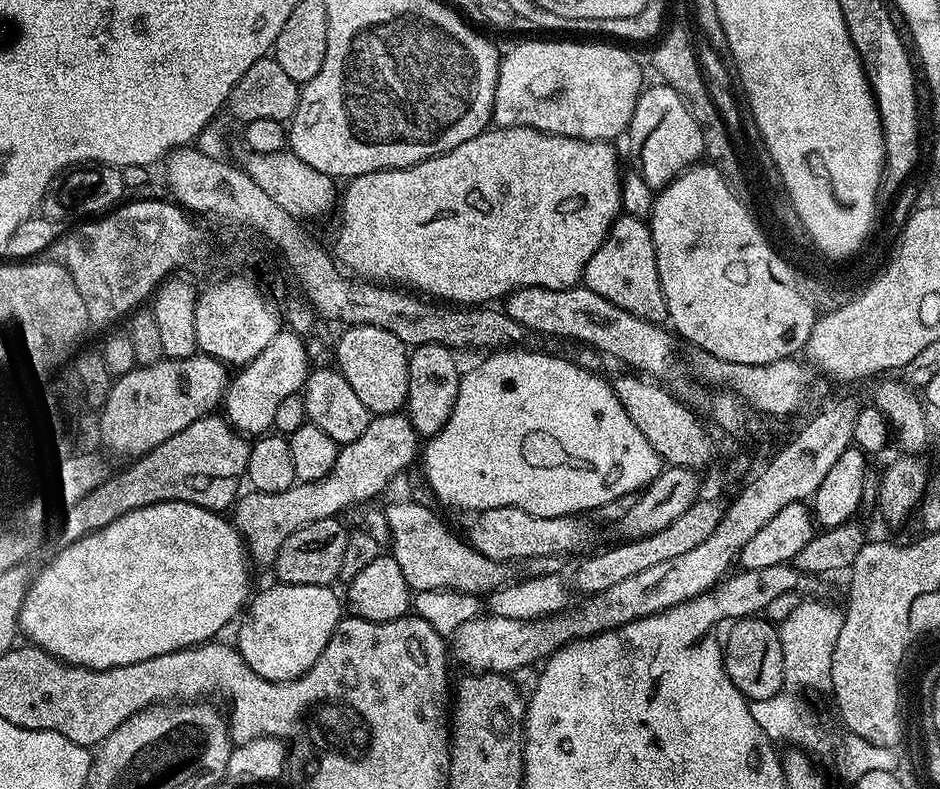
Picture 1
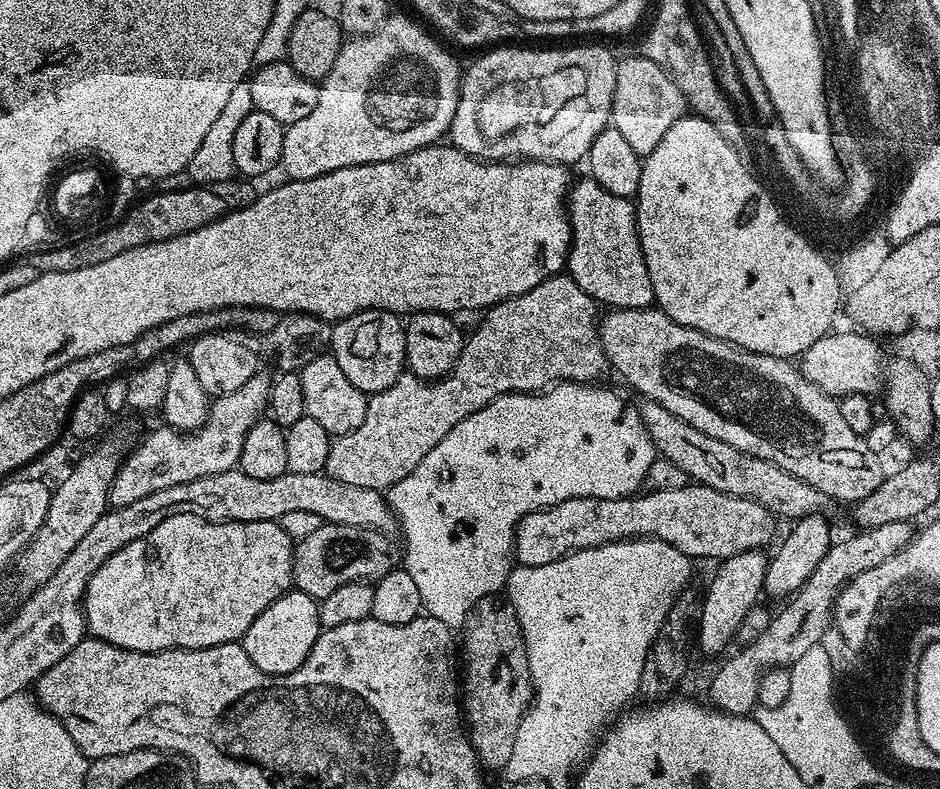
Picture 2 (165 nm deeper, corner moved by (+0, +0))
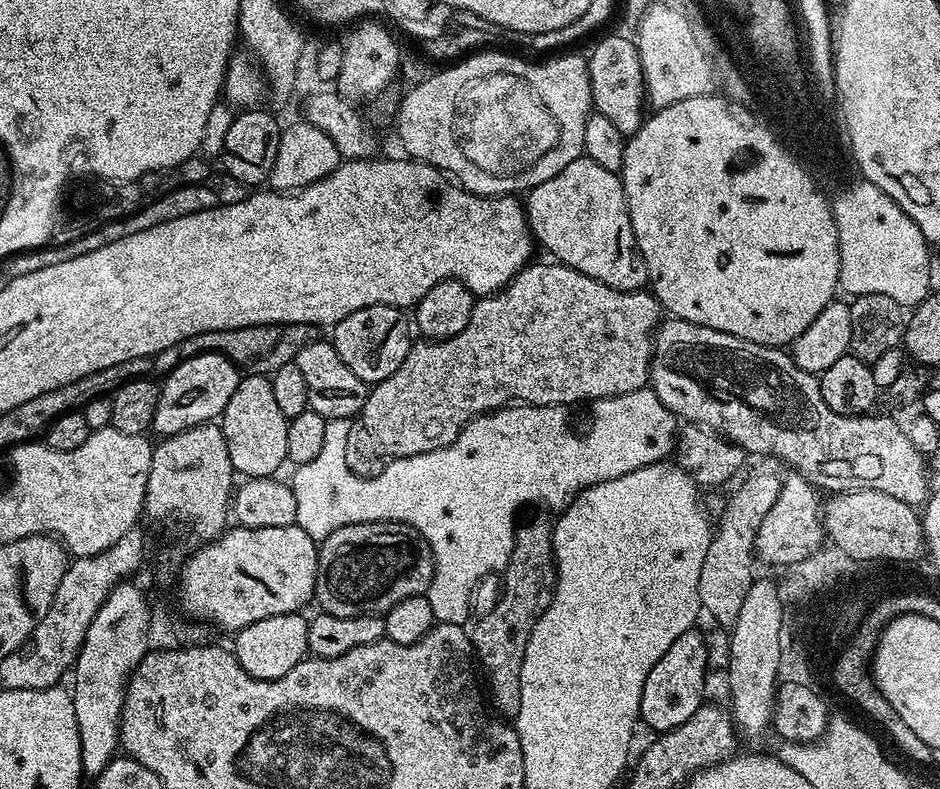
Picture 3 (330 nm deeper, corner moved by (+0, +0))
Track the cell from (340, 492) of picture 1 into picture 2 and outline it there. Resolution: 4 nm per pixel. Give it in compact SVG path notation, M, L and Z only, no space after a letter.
M567 274L546 278L538 282L534 290L526 290L526 294L518 294L487 309L483 313L484 321L477 326L473 336L465 339L462 354L447 376L427 381L421 376L401 374L394 386L368 396L368 409L362 426L350 434L333 439L327 475L338 482L350 482L350 486L390 489L402 482L406 474L413 472L418 462L422 462L422 458L426 458L426 454L430 454L430 450L434 450L434 446L438 446L438 442L442 442L442 438L446 438L446 434L450 434L450 430L454 430L462 418L482 410L492 400L510 392L536 394L553 382L592 384L599 381L596 379L604 371L607 373L610 365L600 341L596 311L596 301Z

